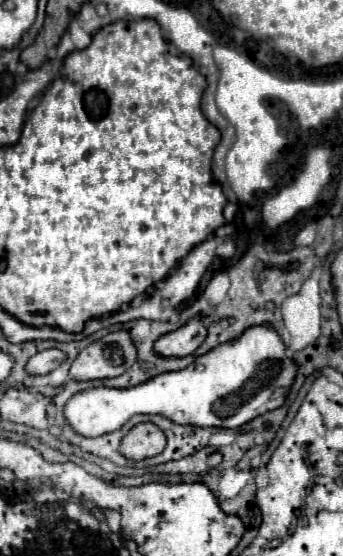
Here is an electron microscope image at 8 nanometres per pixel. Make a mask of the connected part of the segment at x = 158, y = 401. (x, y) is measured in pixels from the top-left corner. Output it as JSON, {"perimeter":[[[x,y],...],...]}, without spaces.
{"perimeter":[[[270,325],[246,329],[238,339],[198,357],[192,365],[174,373],[160,373],[154,379],[130,389],[88,389],[76,393],[64,405],[66,423],[84,437],[98,437],[118,431],[138,413],[164,415],[180,425],[236,429],[266,411],[282,407],[298,367],[286,357],[280,335]]]}

